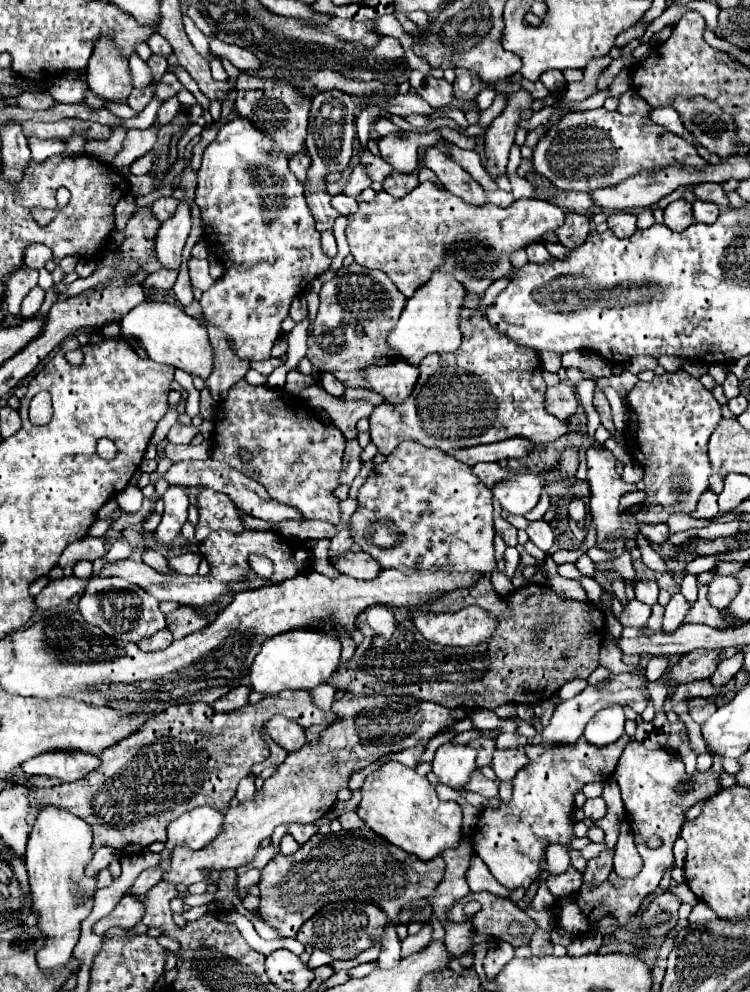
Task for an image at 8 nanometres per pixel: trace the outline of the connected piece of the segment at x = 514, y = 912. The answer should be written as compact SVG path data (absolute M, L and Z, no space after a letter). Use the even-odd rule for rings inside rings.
M470 892L462 900L458 900L452 906L452 910L448 912L448 920L454 920L454 922L466 920L464 906L470 900L478 900L482 904L482 910L476 912L470 918L472 924L474 924L474 928L478 932L490 934L490 936L500 938L500 940L506 940L512 946L520 946L520 944L528 944L530 942L530 936L532 936L532 932L536 928L536 924L532 922L532 918L524 910L520 910L516 904L508 902L506 898L494 896L490 892ZM514 922L518 922L518 924L522 924L526 928L524 936L512 936L510 934L510 924L514 924Z

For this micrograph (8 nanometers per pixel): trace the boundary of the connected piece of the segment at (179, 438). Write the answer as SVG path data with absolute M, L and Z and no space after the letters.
M176 422L172 428L170 428L170 432L168 432L168 442L172 442L172 444L190 444L192 442L192 438L196 436L196 432L198 432L198 428L194 428L194 426L184 426L184 424L180 424L180 422Z

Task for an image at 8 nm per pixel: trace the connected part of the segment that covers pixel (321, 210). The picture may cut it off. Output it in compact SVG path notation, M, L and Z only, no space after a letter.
M342 90L318 92L312 100L312 110L310 110L310 120L308 120L308 138L306 138L306 148L312 158L312 166L308 170L306 202L312 210L316 228L320 232L332 230L334 220L340 216L330 204L332 196L326 192L324 180L328 172L344 170L352 158L352 148L354 148L354 138L356 138L356 114L354 112L356 112L354 98Z

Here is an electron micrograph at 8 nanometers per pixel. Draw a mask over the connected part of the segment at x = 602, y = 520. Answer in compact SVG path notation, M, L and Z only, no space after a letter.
M588 448L586 460L588 460L588 482L590 482L590 490L592 490L592 496L590 496L590 516L592 516L592 522L594 522L594 528L596 528L596 542L602 544L602 542L618 538L618 530L620 530L620 524L622 524L620 498L628 490L628 486L616 474L616 470L614 470L616 458L606 448L602 448L602 450Z

